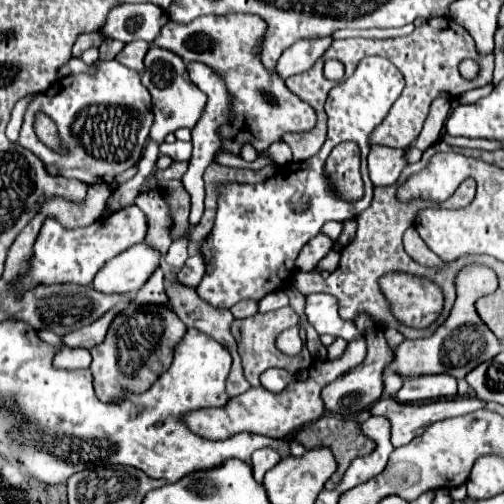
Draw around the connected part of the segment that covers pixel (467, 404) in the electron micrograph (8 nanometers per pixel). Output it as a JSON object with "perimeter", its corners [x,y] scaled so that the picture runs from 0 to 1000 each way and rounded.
{"perimeter":[[[760,788],[752,792],[740,808],[736,819],[740,823],[764,823],[776,835],[776,875],[780,883],[808,883],[815,879],[815,871],[831,867],[855,839],[875,835],[875,831],[891,831],[891,827],[907,827],[907,823],[927,823],[938,819],[946,812],[958,812],[962,796],[946,792],[946,788],[903,788],[903,792],[875,792],[875,796],[855,796],[855,800],[792,800],[780,788]]]}

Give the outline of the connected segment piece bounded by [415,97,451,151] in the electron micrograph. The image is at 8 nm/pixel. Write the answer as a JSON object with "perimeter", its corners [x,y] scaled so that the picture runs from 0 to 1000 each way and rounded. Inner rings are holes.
{"perimeter":[[[869,192],[859,200],[853,210],[847,240],[839,248],[839,260],[831,264],[827,280],[823,280],[823,292],[843,300],[847,292],[863,288],[871,280],[871,264],[879,260],[879,248],[889,234],[895,220],[893,198],[885,192]]]}

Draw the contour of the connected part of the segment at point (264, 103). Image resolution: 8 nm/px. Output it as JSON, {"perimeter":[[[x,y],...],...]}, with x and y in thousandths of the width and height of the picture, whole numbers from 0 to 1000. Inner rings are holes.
{"perimeter":[[[407,30],[379,46],[335,42],[319,69],[304,81],[304,89],[335,97],[355,113],[375,121],[411,125],[450,169],[450,185],[458,188],[454,220],[458,236],[435,252],[438,292],[435,304],[474,308],[482,288],[502,288],[510,304],[522,304],[538,284],[554,280],[569,260],[613,260],[625,252],[625,220],[617,208],[581,188],[565,161],[546,145],[530,141],[522,125],[514,125],[514,85],[522,85],[522,62],[530,50],[514,30]]]}

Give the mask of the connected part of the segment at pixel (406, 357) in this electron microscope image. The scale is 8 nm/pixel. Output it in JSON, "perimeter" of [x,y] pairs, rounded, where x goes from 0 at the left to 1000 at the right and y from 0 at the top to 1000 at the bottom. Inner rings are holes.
{"perimeter":[[[935,526],[919,534],[907,554],[907,597],[891,629],[867,649],[859,665],[827,677],[800,677],[784,692],[784,712],[768,728],[768,736],[784,736],[796,748],[887,740],[911,752],[911,748],[923,748],[935,732],[942,732],[950,720],[978,712],[994,696],[994,681],[982,669],[982,661],[950,633],[950,621],[942,617],[942,597],[962,581],[978,581],[982,569],[986,569],[986,550],[962,526]],[[927,554],[931,562],[919,562]]]}

